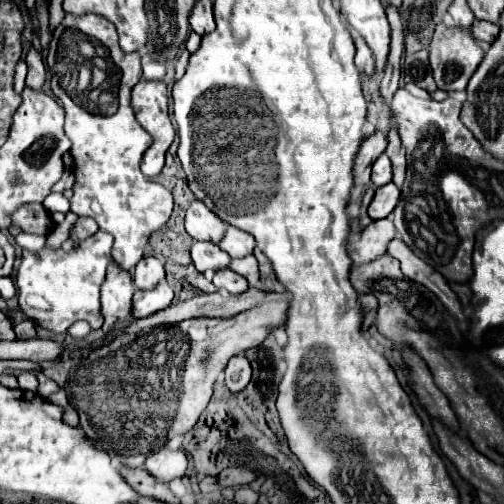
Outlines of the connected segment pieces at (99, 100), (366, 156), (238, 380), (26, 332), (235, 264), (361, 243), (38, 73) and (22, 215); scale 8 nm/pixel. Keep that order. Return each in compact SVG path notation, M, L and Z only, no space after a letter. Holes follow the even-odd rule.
M65 12L65 18L55 28L53 40L49 42L47 64L53 74L51 90L67 112L65 134L73 142L75 186L73 198L69 200L71 212L77 216L91 216L99 224L99 230L111 234L115 240L111 252L113 260L121 270L133 270L143 258L143 248L151 232L159 230L173 210L173 194L165 186L147 180L139 170L141 156L151 146L151 136L137 122L129 96L131 88L141 80L139 54L121 52L115 26L103 16L73 16ZM95 66L99 66L97 76L103 78L95 80ZM81 68L89 68L91 78L87 86L79 90Z
M375 132L371 134L359 148L359 154L355 158L355 186L369 184L371 176L371 166L377 160L379 154L383 154L387 148L387 134L385 132Z
M233 356L233 358L227 362L223 374L225 374L225 386L227 386L231 392L235 392L235 394L241 392L241 390L249 384L249 380L251 380L249 360L247 360L245 356Z
M31 320L19 322L15 326L15 334L17 334L19 340L31 340L31 338L35 338L35 324Z
M253 256L233 258L229 268L235 270L235 272L239 272L241 276L245 276L247 282L249 282L249 286L259 286L259 270L257 270L257 260Z
M391 216L371 222L361 232L361 238L347 246L353 264L357 264L357 266L367 264L367 262L373 262L375 258L383 256L387 252L387 244L395 238L395 234L397 234L397 230L391 222Z
M33 48L27 52L25 58L27 58L27 66L29 66L29 72L27 72L27 78L25 78L25 86L31 88L31 90L41 90L41 86L45 82L43 60Z
M27 204L19 208L19 226L27 232L45 234L51 232L53 220L49 218L49 212L41 204Z

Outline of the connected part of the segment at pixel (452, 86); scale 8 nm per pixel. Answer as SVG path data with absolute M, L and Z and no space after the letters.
M443 22L437 24L433 40L429 44L429 62L433 68L433 78L441 90L445 90L445 92L465 90L469 78L473 76L473 72L477 70L481 60L483 60L483 48L479 46L479 42L473 38L471 32L467 32L459 26L449 28Z

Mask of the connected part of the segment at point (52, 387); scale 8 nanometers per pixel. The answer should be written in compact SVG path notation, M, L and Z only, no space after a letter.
M37 372L37 380L39 380L39 394L41 394L43 398L47 398L47 396L53 394L55 390L59 390L57 382L53 382L51 378L47 378L43 372Z

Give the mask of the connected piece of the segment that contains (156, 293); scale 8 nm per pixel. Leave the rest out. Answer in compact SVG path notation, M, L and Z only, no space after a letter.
M165 280L151 290L137 290L133 296L133 316L147 318L159 310L165 310L173 304L173 298L175 298L175 292Z

